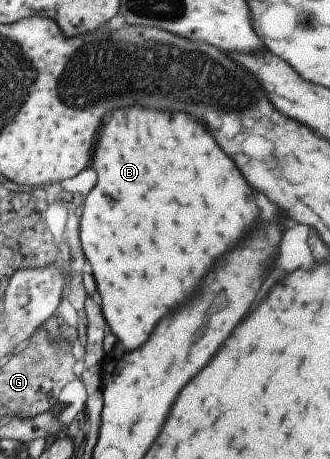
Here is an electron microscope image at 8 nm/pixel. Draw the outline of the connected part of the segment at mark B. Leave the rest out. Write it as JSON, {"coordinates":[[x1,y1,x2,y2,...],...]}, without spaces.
{"coordinates":[[140,106,112,110,112,116,108,116,106,124,102,126,98,146,96,146,94,158,92,158,92,168,94,168,98,180,82,202,84,206,82,206,82,220,79,220,78,231,80,246,82,246,86,260,92,266,92,276,94,276,96,290,100,296,101,313,105,324,110,326,112,334,126,350,134,350,146,340,146,336,152,330,154,320,158,316,166,314,166,308,172,306,174,300,178,300,178,304,180,304,190,294,194,294,196,282,200,282,200,278,210,270,214,260,220,254,224,254,230,246,234,246,238,242,238,238,242,238,242,234,256,222,258,208,254,204,252,190,248,188,248,184,244,182,244,178,240,176,240,172,232,164,232,160,228,156,224,156,224,152,218,148,218,144,212,140,212,136,208,136,208,132,204,130,204,126,200,122,196,122,192,116,182,114,182,112,158,112,158,110,140,108]]}

